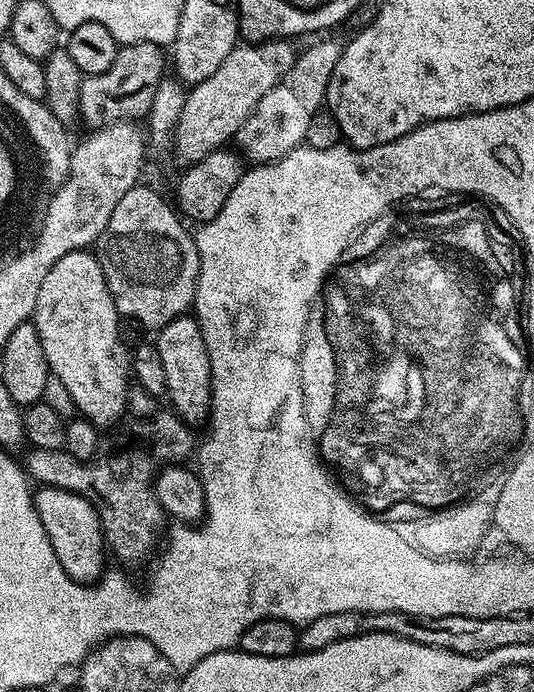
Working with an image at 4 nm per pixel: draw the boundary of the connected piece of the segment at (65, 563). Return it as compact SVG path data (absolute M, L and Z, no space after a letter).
M41 487L39 491L35 493L34 506L62 570L70 574L74 582L95 584L106 571L106 545L100 515L96 513L94 506L90 506L90 502L86 502L84 496L74 494L70 490Z

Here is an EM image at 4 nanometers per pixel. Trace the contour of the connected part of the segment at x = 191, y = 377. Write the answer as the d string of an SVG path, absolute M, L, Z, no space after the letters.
M185 314L174 318L165 328L159 329L155 336L154 343L158 355L162 357L162 366L166 369L166 396L172 399L171 411L190 426L203 425L212 405L212 375L206 338L202 338L202 330L195 315Z

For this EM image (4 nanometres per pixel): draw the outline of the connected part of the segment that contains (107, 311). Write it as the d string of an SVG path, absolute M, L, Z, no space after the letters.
M91 251L71 252L66 254L66 258L58 258L50 274L42 278L34 323L38 330L38 338L42 342L42 350L46 354L48 371L65 384L66 390L74 398L77 413L101 430L107 429L107 424L115 425L121 419L119 416L125 415L128 407L130 352L120 340L120 320L121 315L116 311L114 298L106 286L102 266Z

